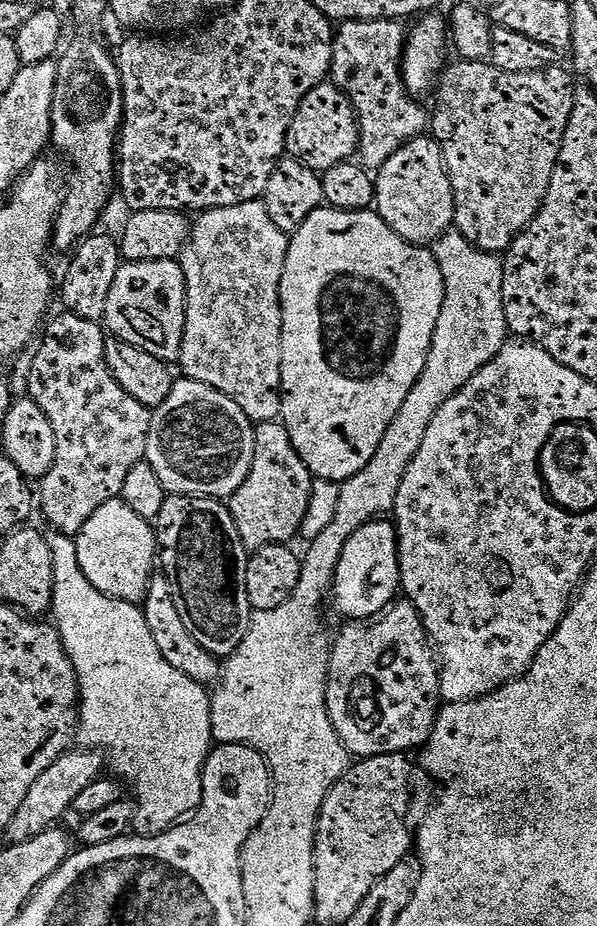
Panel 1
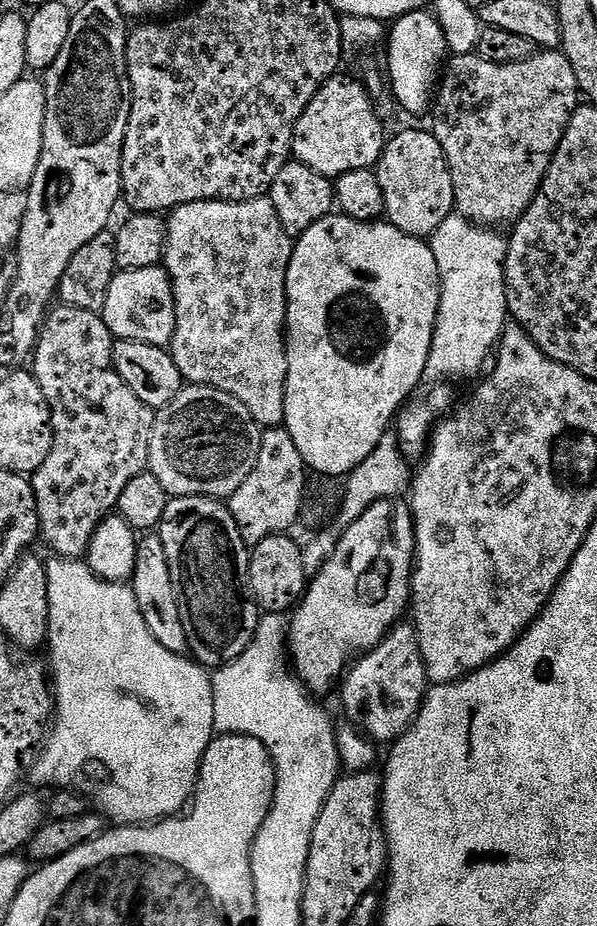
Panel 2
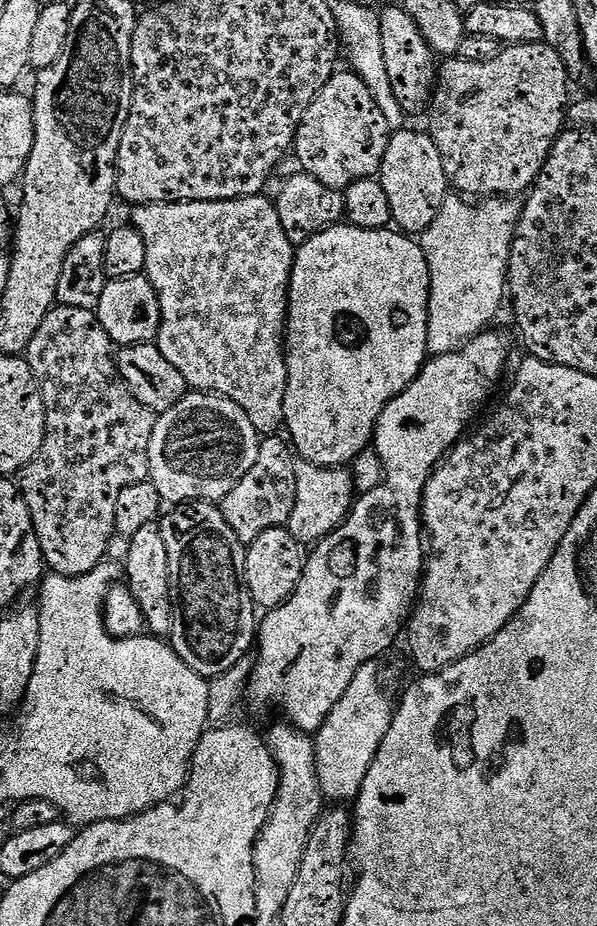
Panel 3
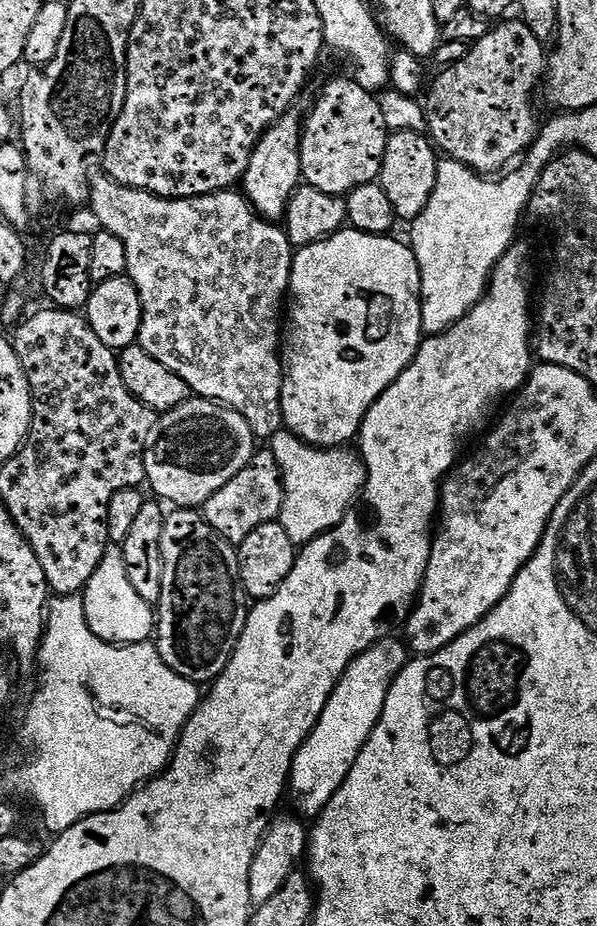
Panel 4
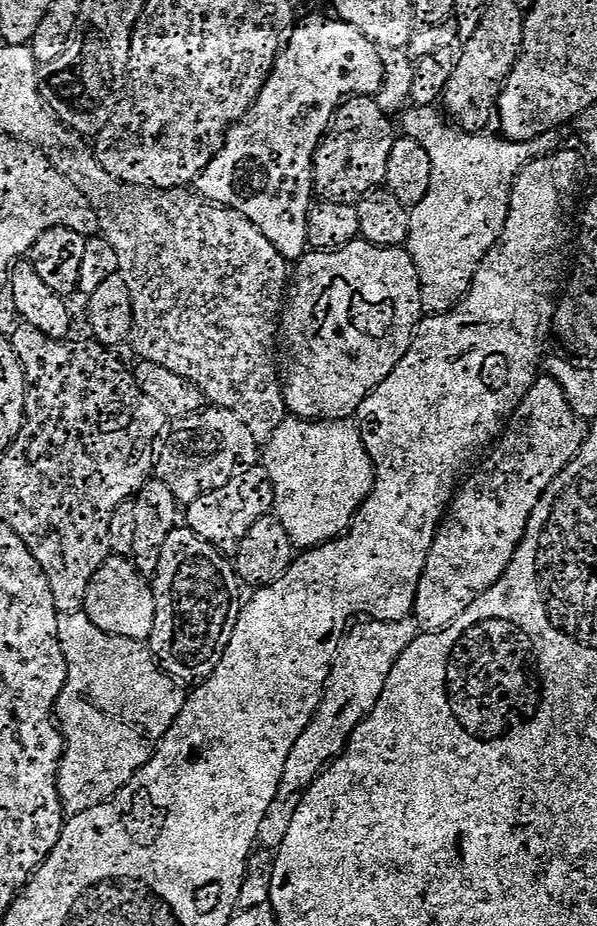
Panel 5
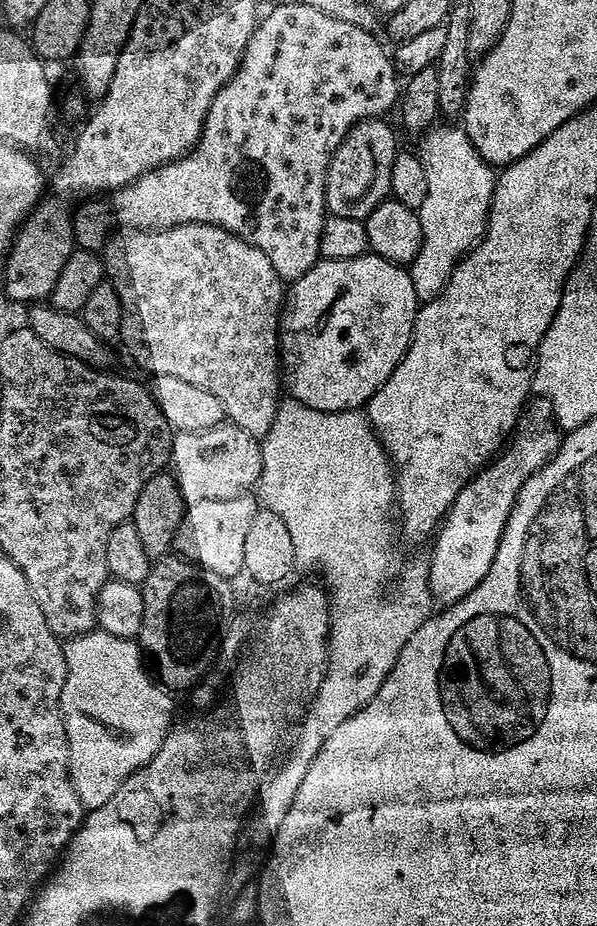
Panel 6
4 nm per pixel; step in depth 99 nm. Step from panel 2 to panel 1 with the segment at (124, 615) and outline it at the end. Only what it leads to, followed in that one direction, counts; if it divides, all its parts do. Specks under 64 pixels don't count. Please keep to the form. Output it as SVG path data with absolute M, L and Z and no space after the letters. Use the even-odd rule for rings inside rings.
M56 534L51 537L51 541L54 554L54 598L50 612L51 615L56 615L54 623L60 629L60 637L76 668L76 677L80 683L79 743L101 749L111 759L112 756L116 759L115 775L126 781L136 802L135 835L157 836L169 832L195 814L204 797L204 763L214 747L212 697L209 689L166 662L154 642L154 635L150 632L141 605L122 602L102 594L82 574L76 541L71 535ZM119 660L120 672L124 675L124 688L128 692L116 689L115 664Z

